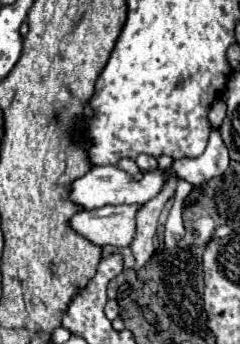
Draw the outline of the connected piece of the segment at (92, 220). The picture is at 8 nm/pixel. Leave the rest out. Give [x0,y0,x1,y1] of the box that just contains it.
[69,205,141,247]

